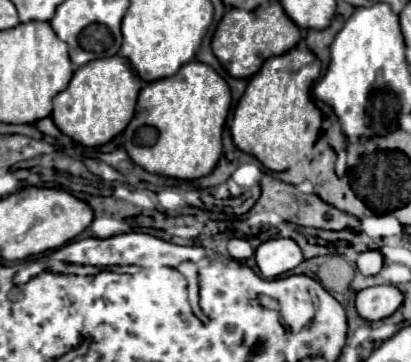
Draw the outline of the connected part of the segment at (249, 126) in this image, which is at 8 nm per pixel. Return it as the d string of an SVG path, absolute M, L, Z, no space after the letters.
M291 49L285 55L267 59L259 73L249 79L243 97L235 107L231 121L233 143L241 151L257 157L271 171L293 167L303 153L311 151L319 137L321 111L311 97L311 87L319 77L319 71L321 63L311 51Z

